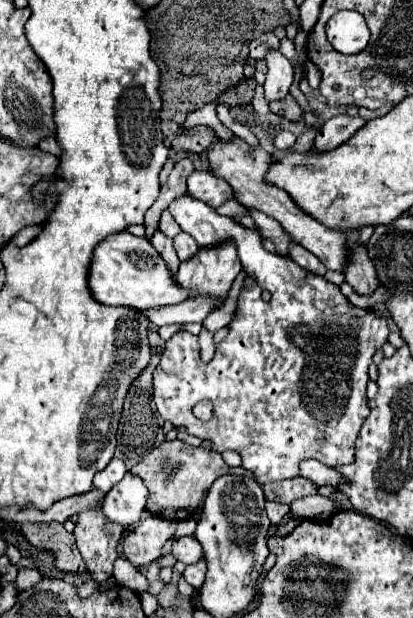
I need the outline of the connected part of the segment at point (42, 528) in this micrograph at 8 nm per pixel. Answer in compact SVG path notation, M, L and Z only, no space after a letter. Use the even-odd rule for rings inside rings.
M59 522L21 524L23 536L39 550L51 550L57 556L55 566L65 572L85 572L87 564L75 546L75 536Z

